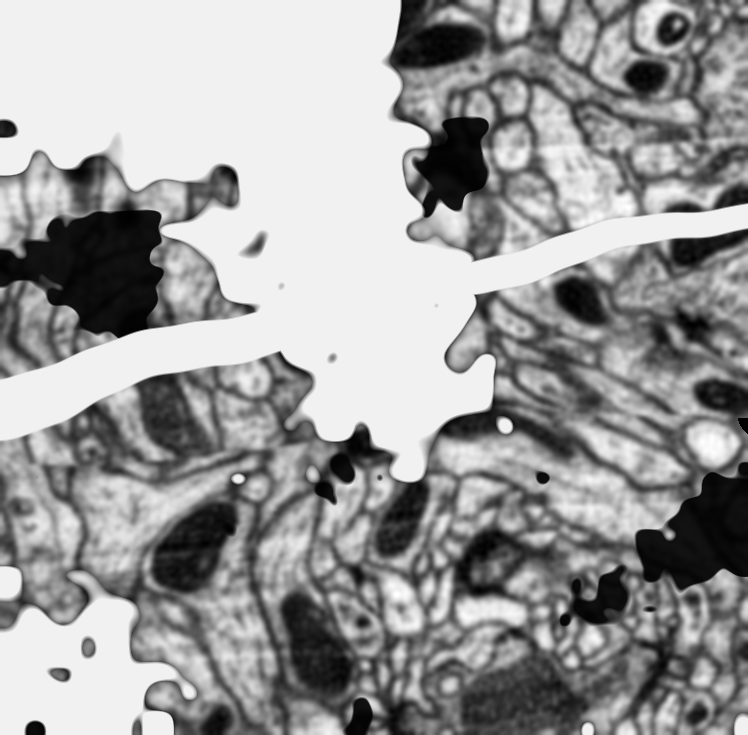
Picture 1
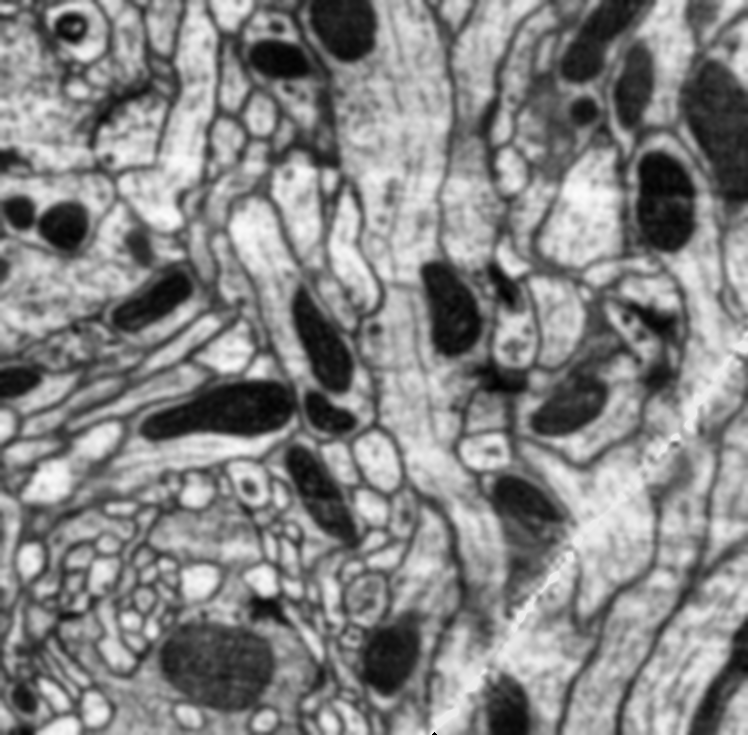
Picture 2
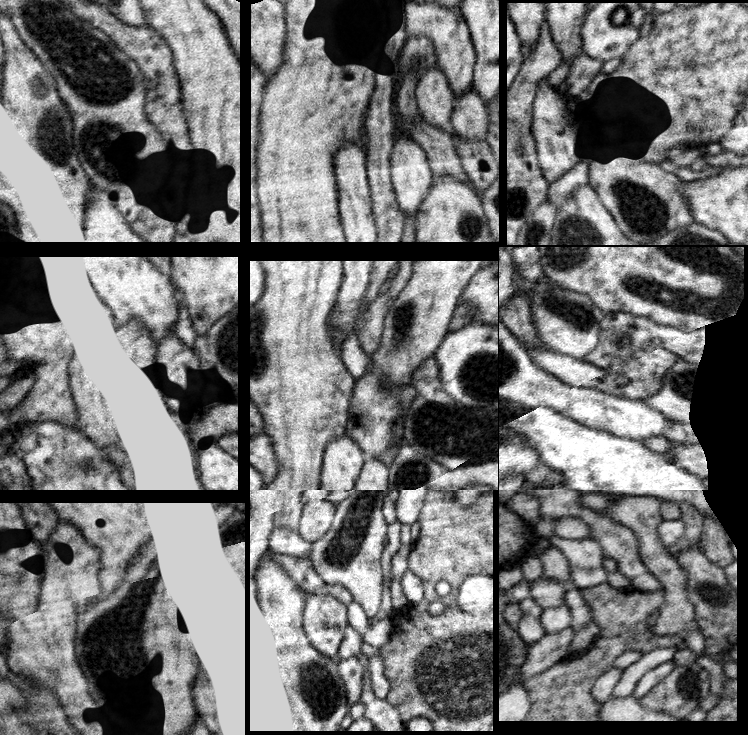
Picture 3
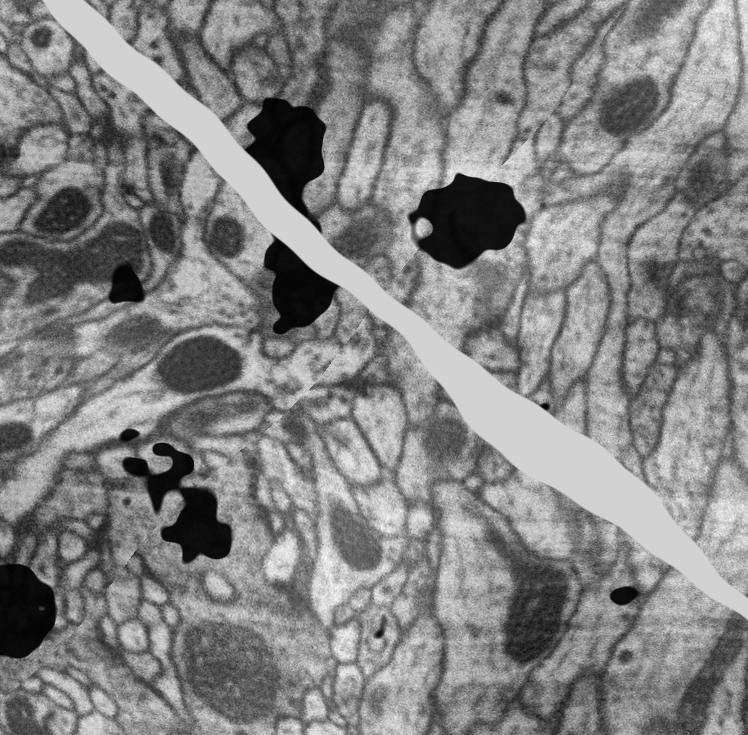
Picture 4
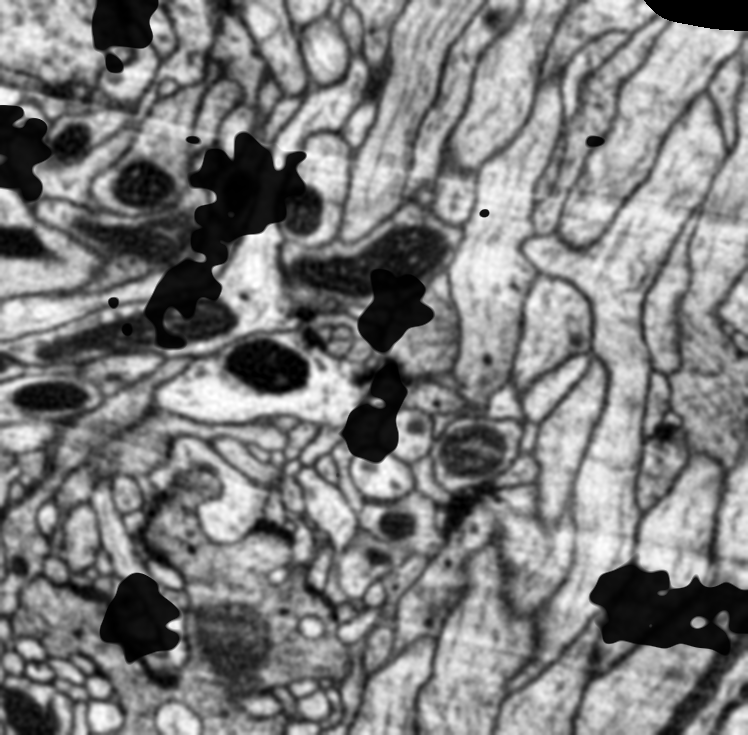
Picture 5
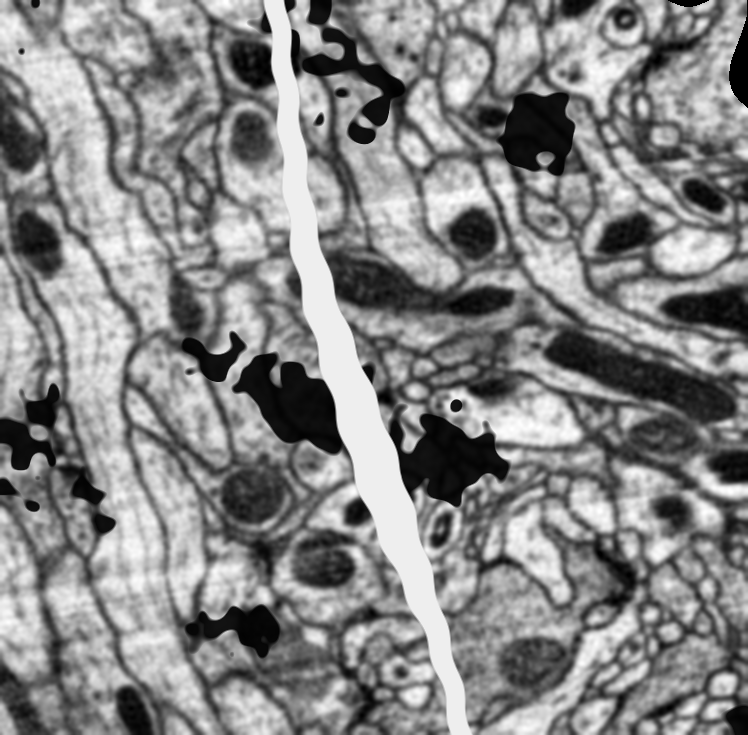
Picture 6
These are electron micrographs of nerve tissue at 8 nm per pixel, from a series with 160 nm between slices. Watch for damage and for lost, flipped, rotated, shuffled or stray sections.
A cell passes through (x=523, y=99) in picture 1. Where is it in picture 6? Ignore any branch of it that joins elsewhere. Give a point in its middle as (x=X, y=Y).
(x=480, y=17)

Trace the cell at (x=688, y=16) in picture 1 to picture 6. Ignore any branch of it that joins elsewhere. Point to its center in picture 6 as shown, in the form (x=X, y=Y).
(x=624, y=27)

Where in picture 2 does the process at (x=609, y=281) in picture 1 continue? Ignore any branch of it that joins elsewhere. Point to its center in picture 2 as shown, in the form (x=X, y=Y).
(x=155, y=194)

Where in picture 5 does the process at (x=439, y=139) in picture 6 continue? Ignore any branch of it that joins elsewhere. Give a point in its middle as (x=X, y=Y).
(x=253, y=296)

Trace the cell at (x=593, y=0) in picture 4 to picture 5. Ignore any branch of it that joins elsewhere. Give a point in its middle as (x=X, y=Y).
(x=599, y=92)

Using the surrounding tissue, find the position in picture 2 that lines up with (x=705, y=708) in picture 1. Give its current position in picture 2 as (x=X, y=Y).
(x=14, y=688)

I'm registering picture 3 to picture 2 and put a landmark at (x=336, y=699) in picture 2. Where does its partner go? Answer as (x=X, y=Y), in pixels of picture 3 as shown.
(x=363, y=712)

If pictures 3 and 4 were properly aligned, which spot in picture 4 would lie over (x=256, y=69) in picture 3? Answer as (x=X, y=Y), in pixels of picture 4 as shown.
(x=458, y=61)

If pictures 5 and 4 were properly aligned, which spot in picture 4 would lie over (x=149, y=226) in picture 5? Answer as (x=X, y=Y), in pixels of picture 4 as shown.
(x=92, y=247)

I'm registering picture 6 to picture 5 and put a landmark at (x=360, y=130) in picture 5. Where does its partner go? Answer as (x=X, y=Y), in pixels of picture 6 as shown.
(x=419, y=169)

